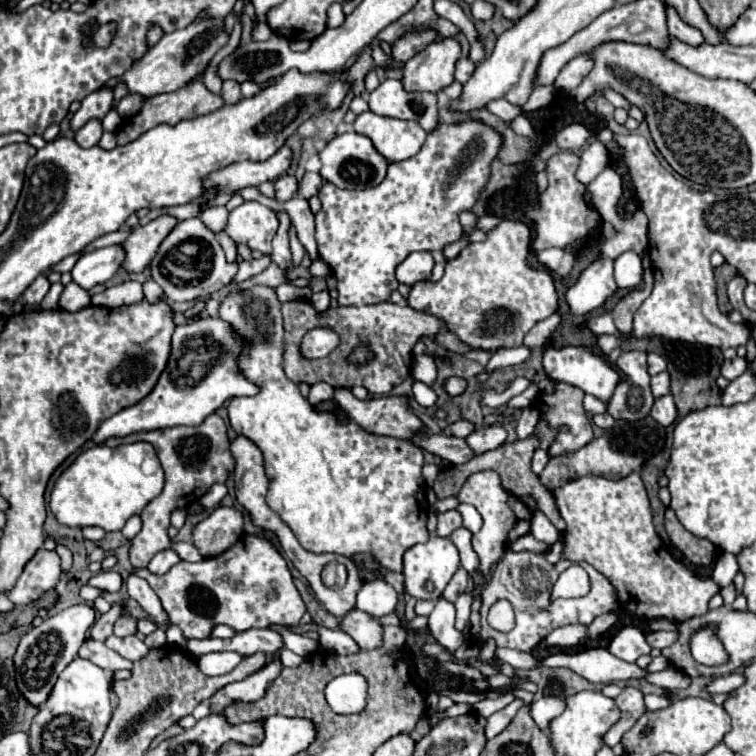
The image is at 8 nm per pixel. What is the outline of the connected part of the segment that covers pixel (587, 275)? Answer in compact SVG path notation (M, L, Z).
M600 258L580 274L574 286L568 288L566 300L576 316L586 316L588 312L600 308L616 288L614 262Z

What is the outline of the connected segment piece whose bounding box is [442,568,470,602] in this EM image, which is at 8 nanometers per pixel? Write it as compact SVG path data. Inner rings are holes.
M458 568L456 574L452 576L452 580L448 582L448 586L446 586L442 596L450 598L450 602L456 602L458 594L462 594L462 590L466 590L466 586L468 586L468 578L470 578L470 574L464 568Z

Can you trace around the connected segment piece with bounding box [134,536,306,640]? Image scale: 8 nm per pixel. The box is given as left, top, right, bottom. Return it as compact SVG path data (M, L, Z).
M244 536L220 556L206 558L198 564L180 560L162 576L146 568L134 572L152 586L170 622L174 622L188 640L210 638L212 628L218 624L232 626L238 632L266 628L270 624L298 624L306 612L306 604L292 582L286 560L260 536Z

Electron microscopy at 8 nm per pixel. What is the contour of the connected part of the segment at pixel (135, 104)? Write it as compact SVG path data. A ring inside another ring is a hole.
M136 94L124 96L124 98L120 100L120 104L116 106L116 112L118 112L120 116L134 116L134 114L138 114L138 110L142 108L142 102L144 102L144 98L138 98Z

